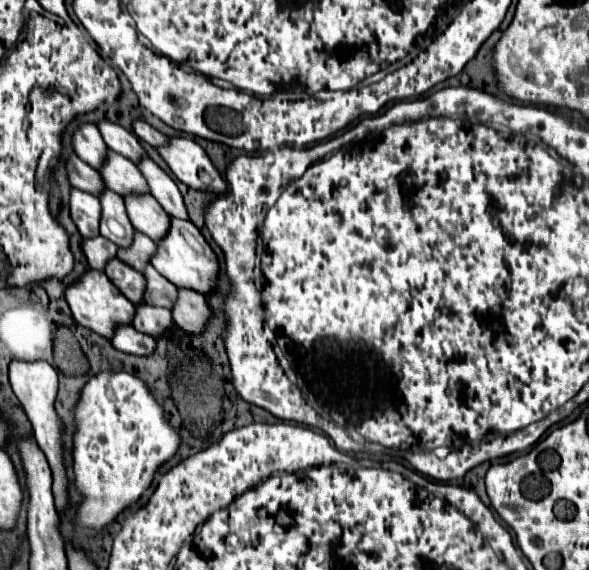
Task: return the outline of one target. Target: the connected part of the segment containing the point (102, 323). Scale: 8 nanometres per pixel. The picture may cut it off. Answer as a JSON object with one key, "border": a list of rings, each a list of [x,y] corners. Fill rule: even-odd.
{"border":[[[86,269],[78,281],[74,281],[72,285],[66,287],[64,291],[66,295],[66,301],[70,305],[70,311],[74,315],[74,319],[96,331],[98,335],[102,337],[108,337],[112,339],[112,333],[114,333],[114,327],[118,323],[132,323],[132,317],[134,317],[134,305],[110,283],[110,279],[104,275],[104,271],[96,271],[96,269]]]}

